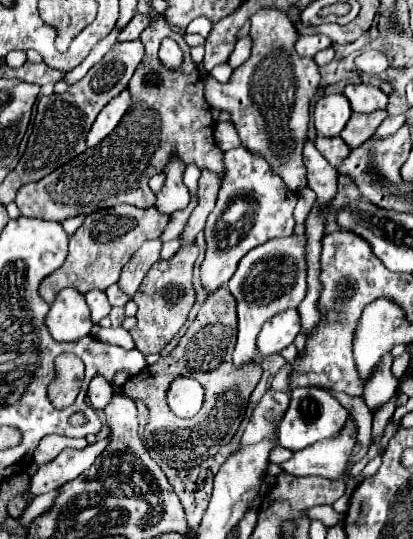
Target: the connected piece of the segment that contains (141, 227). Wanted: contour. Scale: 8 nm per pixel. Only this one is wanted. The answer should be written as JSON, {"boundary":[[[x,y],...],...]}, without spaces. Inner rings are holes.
{"boundary":[[[114,206],[114,208],[98,210],[86,216],[84,224],[70,236],[70,252],[64,266],[52,272],[40,284],[40,296],[48,304],[52,304],[56,294],[66,286],[72,286],[82,294],[86,294],[92,288],[106,290],[110,284],[118,282],[120,272],[126,266],[126,262],[146,240],[160,238],[168,220],[170,216],[158,212],[156,208],[140,210],[136,206]]]}

